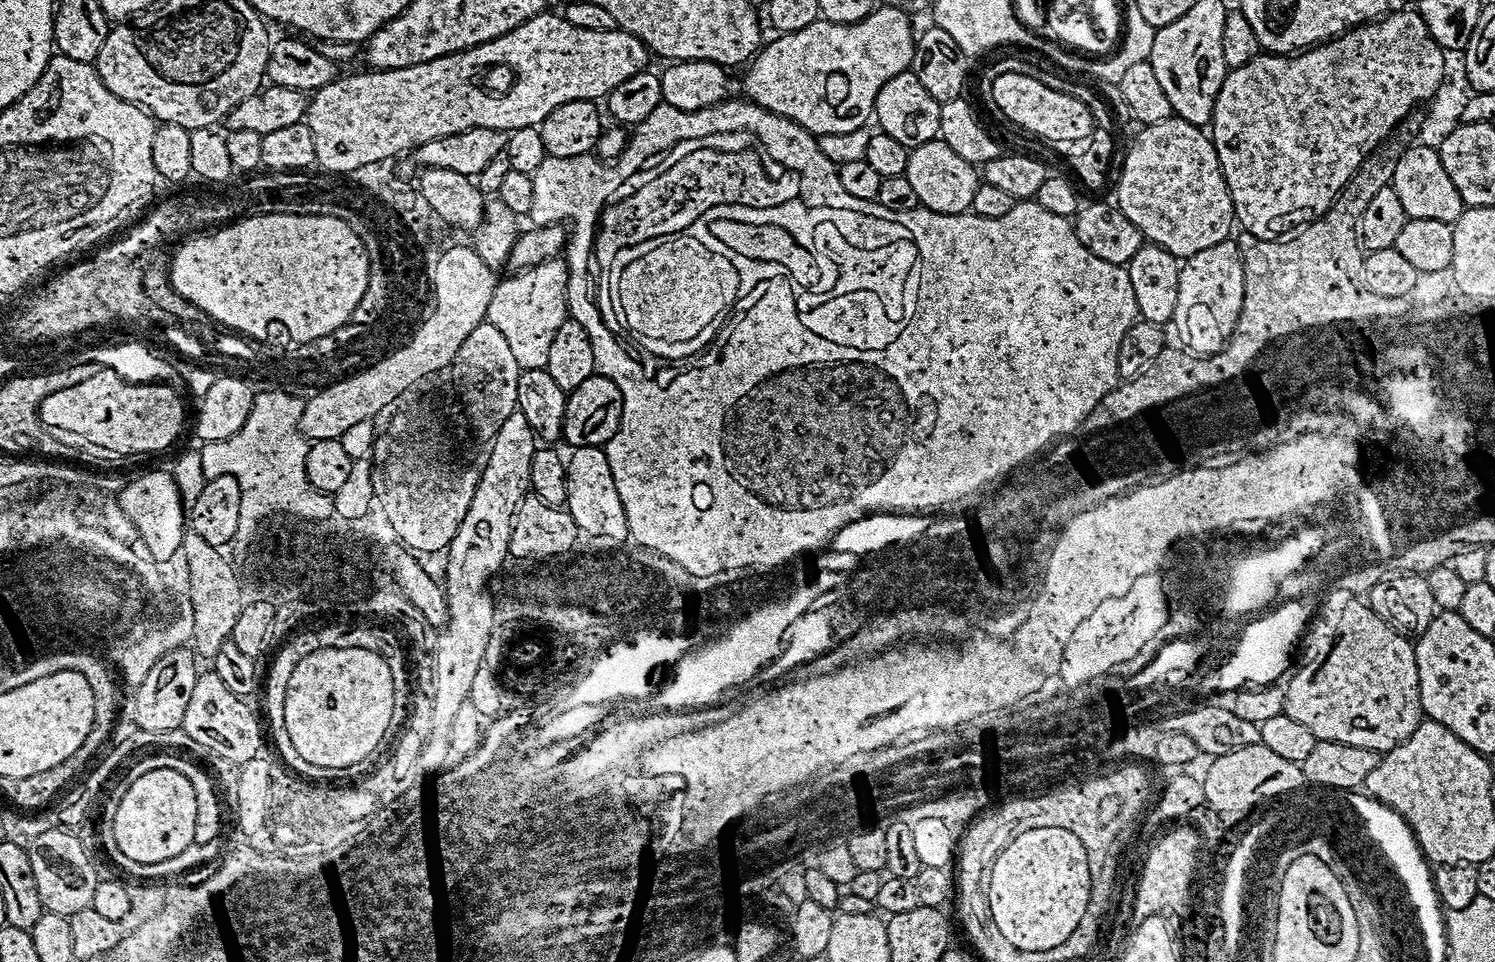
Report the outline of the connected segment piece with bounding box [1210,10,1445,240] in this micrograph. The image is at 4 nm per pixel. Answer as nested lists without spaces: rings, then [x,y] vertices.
[[[1392,10],[1366,24],[1349,28],[1347,32],[1341,32],[1339,36],[1307,50],[1301,50],[1295,54],[1258,54],[1253,60],[1246,62],[1246,66],[1231,69],[1224,77],[1222,86],[1216,95],[1210,121],[1210,139],[1218,154],[1218,162],[1224,175],[1224,181],[1230,190],[1230,198],[1236,211],[1235,223],[1239,227],[1241,224],[1247,235],[1256,236],[1259,240],[1274,240],[1277,239],[1278,233],[1276,231],[1279,228],[1288,228],[1291,224],[1307,226],[1313,220],[1320,219],[1328,211],[1332,201],[1339,196],[1340,191],[1344,189],[1346,182],[1359,170],[1360,163],[1383,140],[1393,135],[1394,129],[1404,121],[1408,114],[1427,105],[1432,99],[1442,82],[1444,51],[1445,49],[1438,46],[1438,42],[1434,42],[1434,38],[1428,32],[1426,22],[1420,17],[1419,11],[1395,12]]]

